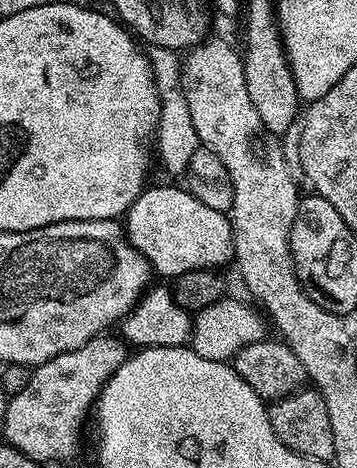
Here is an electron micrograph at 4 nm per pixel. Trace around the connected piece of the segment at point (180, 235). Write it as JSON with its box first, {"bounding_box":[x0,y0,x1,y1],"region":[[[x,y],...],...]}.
{"bounding_box":[126,186,233,281],"region":[[[145,186],[126,212],[127,219],[128,241],[146,257],[153,272],[157,276],[165,275],[168,281],[176,280],[187,271],[220,269],[223,263],[233,262],[231,218],[223,211],[202,205],[183,186]]]}

